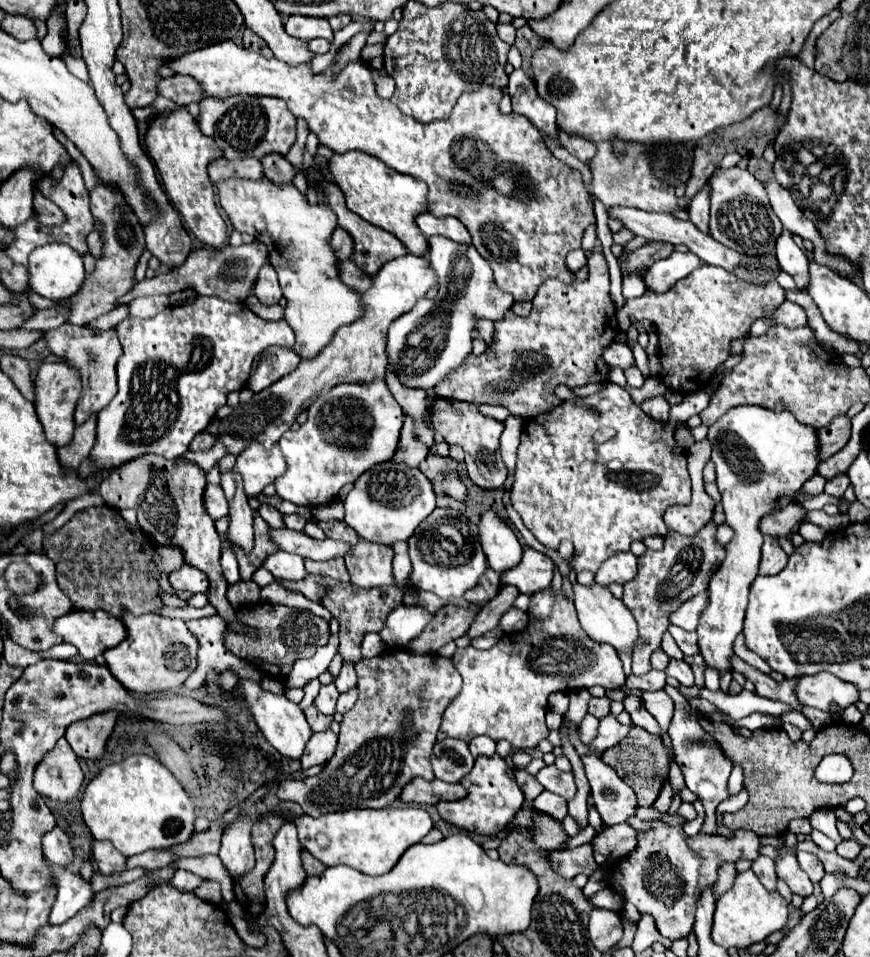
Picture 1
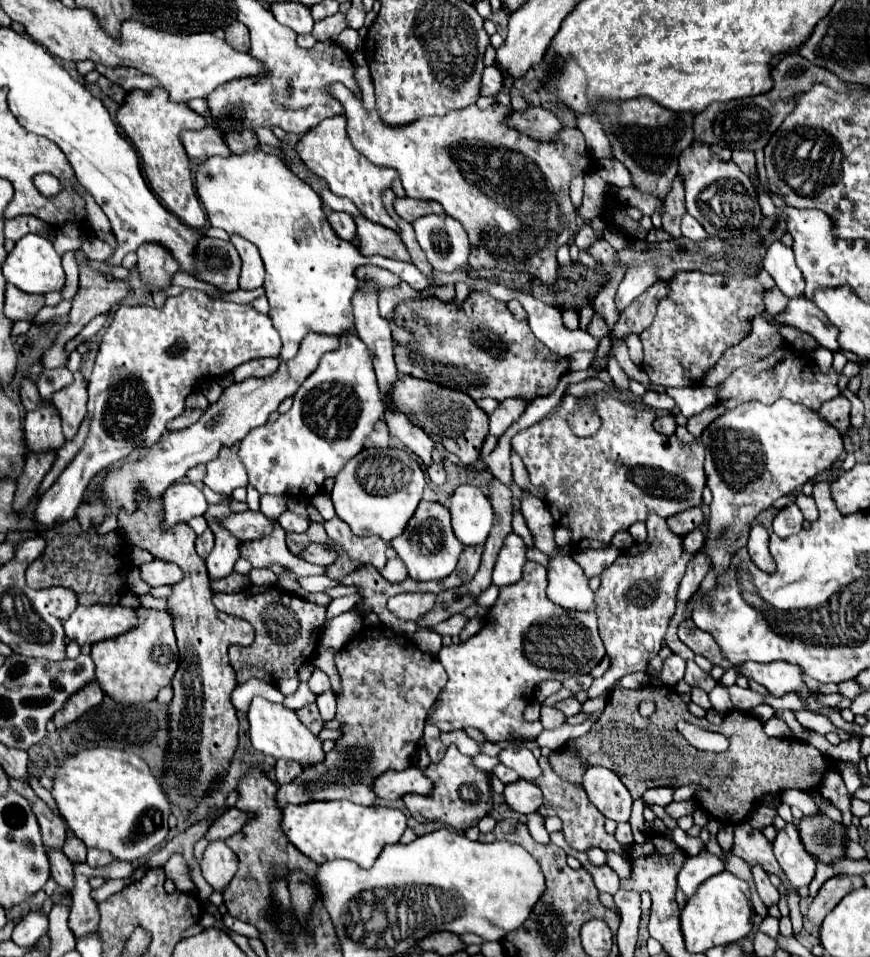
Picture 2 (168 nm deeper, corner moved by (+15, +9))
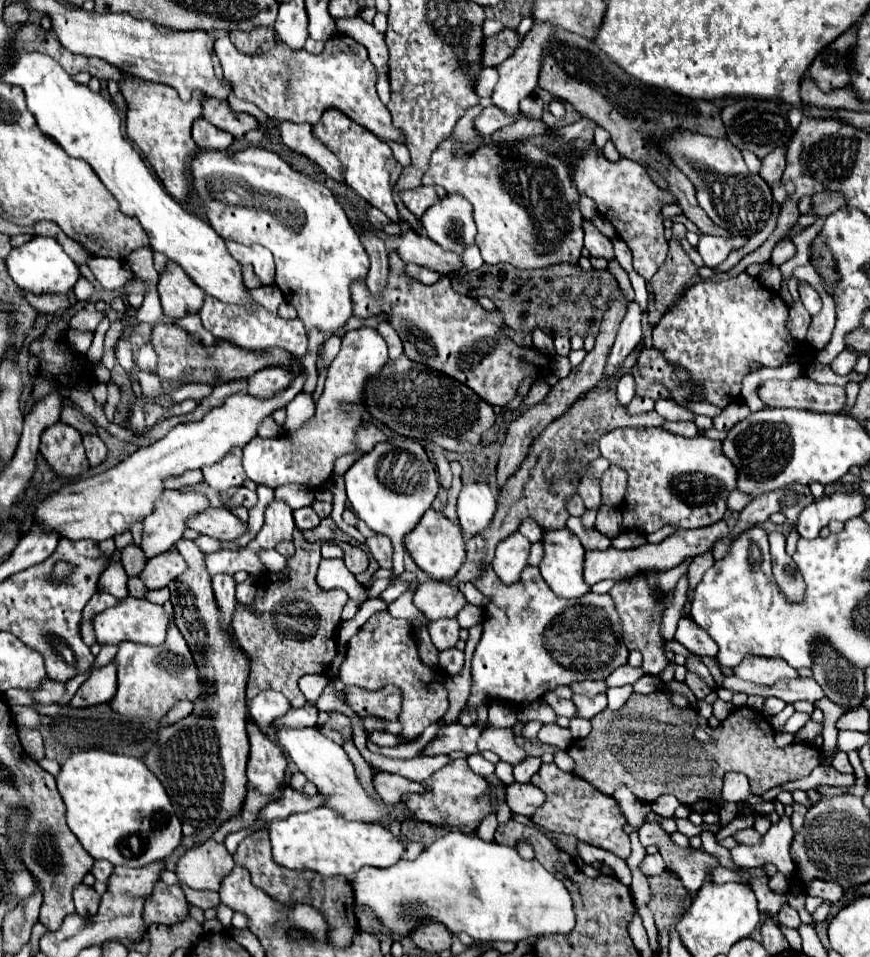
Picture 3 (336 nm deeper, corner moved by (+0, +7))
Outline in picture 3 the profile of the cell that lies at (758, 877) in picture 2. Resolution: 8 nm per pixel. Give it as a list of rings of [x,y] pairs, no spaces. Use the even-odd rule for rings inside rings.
[[[789,903],[781,907],[781,911],[777,913],[777,919],[779,919],[779,923],[783,923],[783,925],[787,925],[787,927],[795,927],[795,929],[797,929],[799,923],[801,923],[797,911],[795,911]]]

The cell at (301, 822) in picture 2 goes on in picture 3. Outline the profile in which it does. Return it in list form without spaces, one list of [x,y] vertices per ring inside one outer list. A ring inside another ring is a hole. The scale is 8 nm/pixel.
[[[327,805],[307,813],[293,813],[283,821],[273,821],[267,829],[271,835],[273,859],[279,865],[289,869],[311,869],[321,875],[351,877],[365,865],[387,867],[399,861],[407,849],[405,837],[395,837],[377,823],[347,821]]]

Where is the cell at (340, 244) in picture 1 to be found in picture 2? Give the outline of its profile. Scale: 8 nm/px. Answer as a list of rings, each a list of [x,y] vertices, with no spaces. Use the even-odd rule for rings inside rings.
[[[330,213],[328,215],[328,221],[332,225],[332,229],[336,231],[338,237],[346,239],[346,241],[352,241],[354,235],[356,235],[356,223],[354,223],[354,217],[348,215],[348,213]]]

